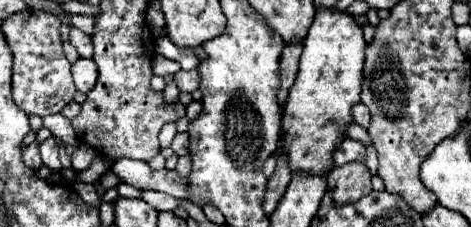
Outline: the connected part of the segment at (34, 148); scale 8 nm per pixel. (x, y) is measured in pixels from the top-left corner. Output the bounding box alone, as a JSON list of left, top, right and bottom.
[22,142,44,170]

